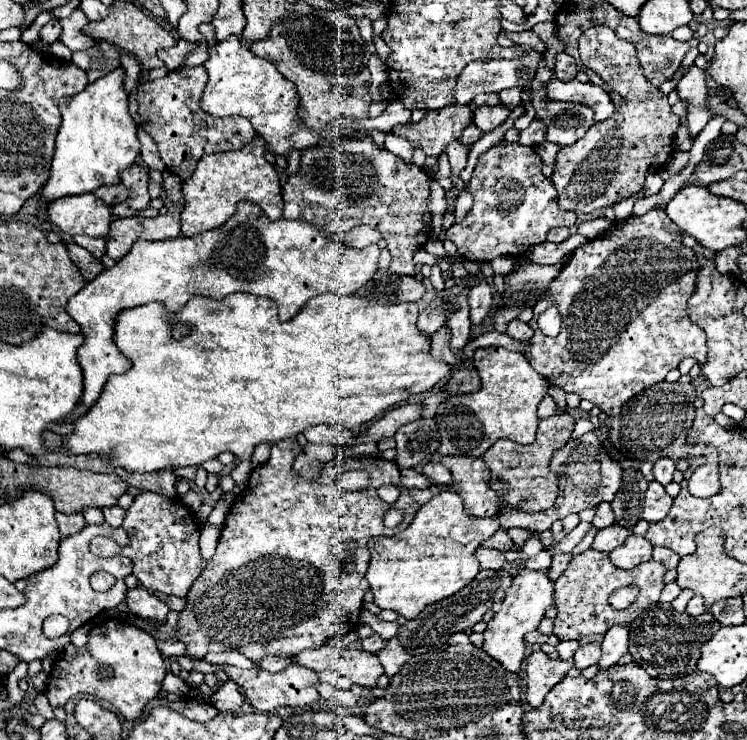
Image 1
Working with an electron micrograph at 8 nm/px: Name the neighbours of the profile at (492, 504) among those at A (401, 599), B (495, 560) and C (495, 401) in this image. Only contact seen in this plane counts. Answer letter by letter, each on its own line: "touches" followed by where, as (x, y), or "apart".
A: touches (463, 507)
B: apart
C: touches (462, 455)

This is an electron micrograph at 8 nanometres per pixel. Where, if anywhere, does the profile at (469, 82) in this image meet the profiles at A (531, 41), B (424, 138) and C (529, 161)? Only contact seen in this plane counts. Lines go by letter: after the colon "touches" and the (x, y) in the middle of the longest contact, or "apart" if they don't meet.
A: touches (535, 50)
B: touches (462, 105)
C: apart

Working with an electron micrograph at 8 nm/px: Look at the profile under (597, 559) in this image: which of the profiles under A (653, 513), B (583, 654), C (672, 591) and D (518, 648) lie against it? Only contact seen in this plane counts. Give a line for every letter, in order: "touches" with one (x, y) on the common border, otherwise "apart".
A: apart
B: touches (590, 643)
C: touches (660, 592)
D: touches (552, 594)

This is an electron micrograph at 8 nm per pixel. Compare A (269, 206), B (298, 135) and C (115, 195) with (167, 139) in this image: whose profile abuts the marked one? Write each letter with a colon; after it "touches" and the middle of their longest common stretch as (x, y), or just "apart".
A: touches (219, 152)
B: touches (222, 116)
C: apart

